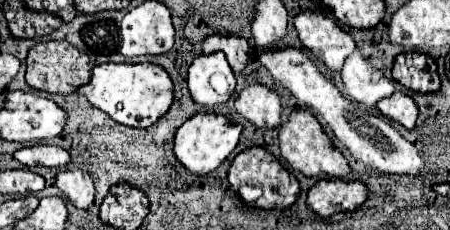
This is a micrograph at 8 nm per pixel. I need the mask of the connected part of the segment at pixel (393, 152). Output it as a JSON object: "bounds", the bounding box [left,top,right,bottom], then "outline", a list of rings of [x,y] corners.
{"bounds":[259,47,425,175],"outline":[[[277,47],[277,49],[269,49],[269,51],[261,53],[259,59],[267,67],[267,71],[273,75],[273,79],[277,79],[283,87],[287,87],[293,93],[293,97],[301,105],[305,105],[313,115],[321,117],[325,121],[325,125],[333,131],[333,135],[361,163],[365,163],[377,171],[395,173],[395,175],[419,173],[425,169],[425,163],[419,157],[419,151],[415,149],[413,143],[403,139],[383,115],[371,115],[371,113],[367,113],[365,107],[345,99],[339,93],[339,89],[319,73],[315,63],[305,53],[301,53],[301,49]]]}

